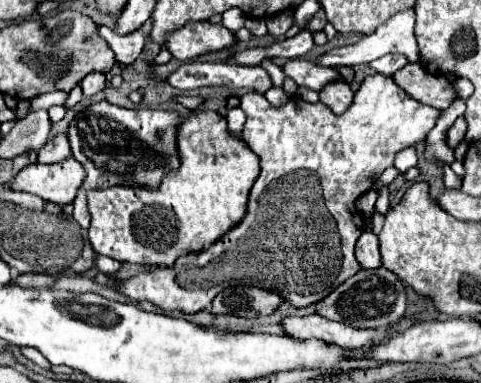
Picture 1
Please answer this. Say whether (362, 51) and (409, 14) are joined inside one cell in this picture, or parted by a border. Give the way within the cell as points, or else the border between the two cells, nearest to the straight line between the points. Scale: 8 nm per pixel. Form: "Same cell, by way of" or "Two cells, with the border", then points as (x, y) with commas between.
Same cell, by way of (377, 45)

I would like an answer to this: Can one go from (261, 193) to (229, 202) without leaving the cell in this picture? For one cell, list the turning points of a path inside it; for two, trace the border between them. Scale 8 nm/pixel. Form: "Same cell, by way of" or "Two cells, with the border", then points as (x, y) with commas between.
Two cells, with the border (203, 250), (209, 249), (216, 241), (227, 235), (246, 216), (249, 196), (256, 179), (259, 177), (261, 165), (260, 158), (245, 142)

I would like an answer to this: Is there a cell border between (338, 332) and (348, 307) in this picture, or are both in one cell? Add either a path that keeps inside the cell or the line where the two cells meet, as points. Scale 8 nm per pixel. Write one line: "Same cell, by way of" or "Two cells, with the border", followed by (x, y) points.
Two cells, with the border (316, 313), (322, 315), (322, 317), (327, 317), (332, 321), (339, 321), (347, 323), (348, 325), (359, 326), (360, 329), (388, 329)

